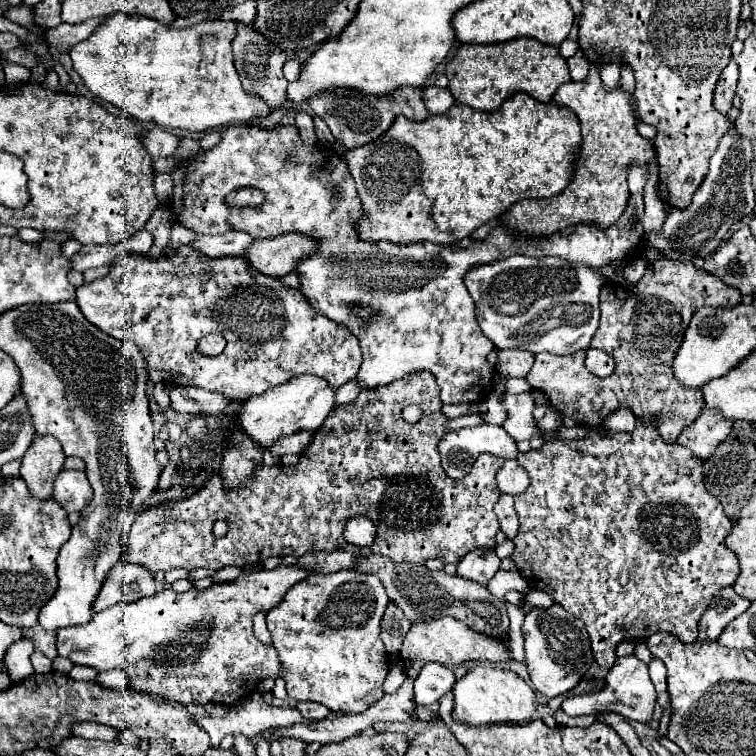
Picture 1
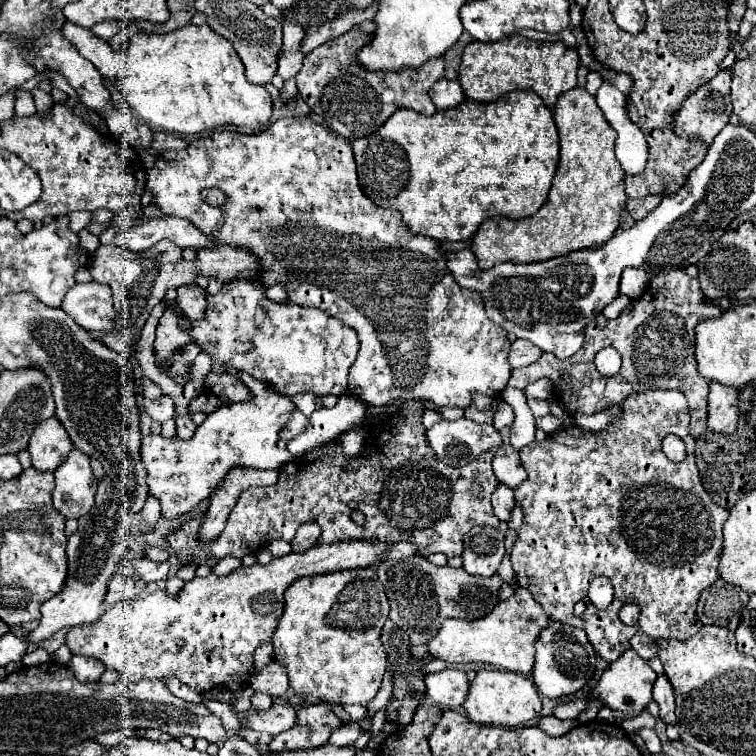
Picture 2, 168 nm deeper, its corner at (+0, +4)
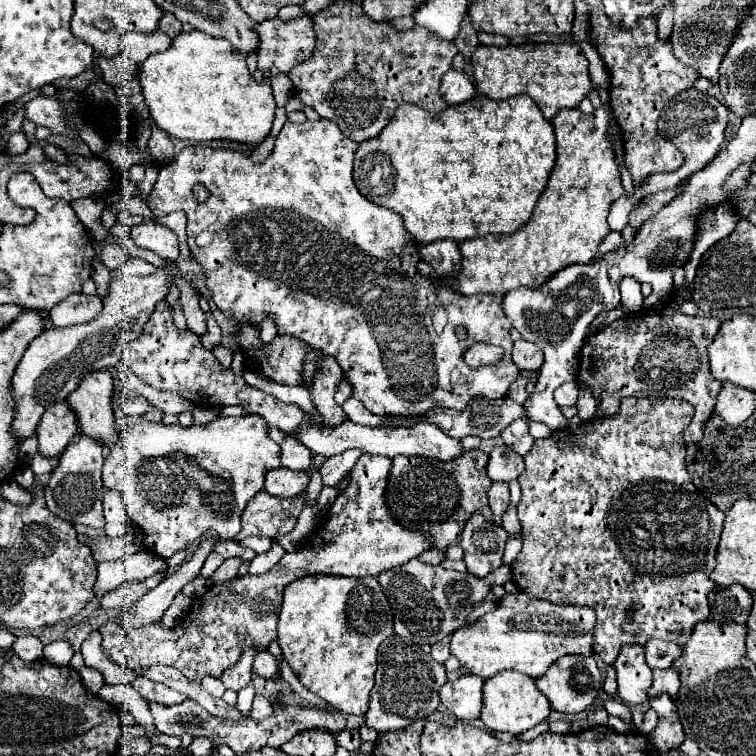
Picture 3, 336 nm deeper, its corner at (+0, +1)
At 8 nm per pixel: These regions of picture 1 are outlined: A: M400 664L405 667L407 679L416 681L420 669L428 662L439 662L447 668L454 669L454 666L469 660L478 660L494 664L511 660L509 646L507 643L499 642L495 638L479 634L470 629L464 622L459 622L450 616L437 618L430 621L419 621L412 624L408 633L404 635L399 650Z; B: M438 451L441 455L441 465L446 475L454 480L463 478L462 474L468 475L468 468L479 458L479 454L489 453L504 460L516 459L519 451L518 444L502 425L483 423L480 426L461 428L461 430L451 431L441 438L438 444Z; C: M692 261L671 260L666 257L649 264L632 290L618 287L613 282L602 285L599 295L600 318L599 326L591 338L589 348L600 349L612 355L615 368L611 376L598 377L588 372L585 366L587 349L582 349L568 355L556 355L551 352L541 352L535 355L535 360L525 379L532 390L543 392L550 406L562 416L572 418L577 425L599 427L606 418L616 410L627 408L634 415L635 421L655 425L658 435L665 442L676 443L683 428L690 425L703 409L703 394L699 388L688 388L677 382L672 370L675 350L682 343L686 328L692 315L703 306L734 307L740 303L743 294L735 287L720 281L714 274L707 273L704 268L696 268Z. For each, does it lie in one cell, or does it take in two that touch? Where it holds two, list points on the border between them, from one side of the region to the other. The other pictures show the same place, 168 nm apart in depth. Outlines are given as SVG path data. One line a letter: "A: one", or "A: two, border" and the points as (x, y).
A: one
B: one
C: one

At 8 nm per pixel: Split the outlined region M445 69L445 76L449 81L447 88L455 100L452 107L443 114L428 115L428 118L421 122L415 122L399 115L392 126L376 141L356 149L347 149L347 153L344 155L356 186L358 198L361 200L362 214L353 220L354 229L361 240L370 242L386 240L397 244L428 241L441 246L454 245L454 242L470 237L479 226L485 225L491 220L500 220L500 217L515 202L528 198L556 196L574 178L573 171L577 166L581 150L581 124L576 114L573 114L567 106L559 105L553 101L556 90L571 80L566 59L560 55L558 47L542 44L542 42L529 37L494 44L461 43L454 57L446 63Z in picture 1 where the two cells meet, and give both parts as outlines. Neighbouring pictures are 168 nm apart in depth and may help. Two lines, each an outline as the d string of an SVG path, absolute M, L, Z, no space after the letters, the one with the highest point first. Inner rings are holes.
M529 37L494 44L461 43L454 57L446 63L445 69L445 76L449 81L447 88L454 97L455 103L482 112L496 111L504 101L518 92L525 92L540 102L551 102L556 90L571 80L566 59L560 55L558 47L542 44L542 42Z
M525 92L515 93L503 102L500 108L492 112L473 110L469 106L454 103L446 112L440 115L428 115L426 120L415 122L412 119L396 117L394 123L380 138L369 142L365 146L356 149L347 149L344 157L350 174L354 180L359 200L361 200L362 214L353 220L354 229L361 240L378 242L386 240L390 243L406 244L412 242L428 241L441 246L454 245L463 238L470 237L476 228L485 225L491 220L500 220L515 202L522 199L551 198L564 190L572 178L574 169L579 160L581 150L581 124L573 112L567 106L559 105L557 102L540 102Z

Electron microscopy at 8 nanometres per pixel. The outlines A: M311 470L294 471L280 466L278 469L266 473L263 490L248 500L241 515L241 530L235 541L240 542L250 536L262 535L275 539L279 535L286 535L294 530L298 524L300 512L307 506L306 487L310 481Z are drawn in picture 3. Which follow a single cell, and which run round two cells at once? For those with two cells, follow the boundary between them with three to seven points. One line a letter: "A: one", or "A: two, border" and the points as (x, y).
A: two, border (262, 490), (275, 495), (287, 496), (304, 492)

